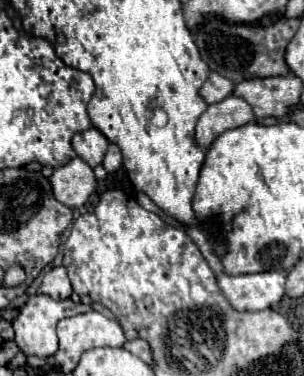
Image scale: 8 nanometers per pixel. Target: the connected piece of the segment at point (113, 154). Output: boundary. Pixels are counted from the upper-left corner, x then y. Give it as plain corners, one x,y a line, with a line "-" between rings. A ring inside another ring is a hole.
114,143
108,145
108,151
106,151
106,157
104,157
102,165
104,165
104,169
106,169
108,173
114,173
114,171
122,165
122,155
120,155
118,145
114,145

